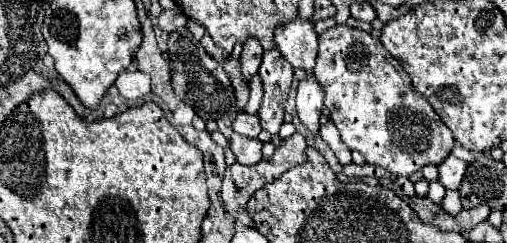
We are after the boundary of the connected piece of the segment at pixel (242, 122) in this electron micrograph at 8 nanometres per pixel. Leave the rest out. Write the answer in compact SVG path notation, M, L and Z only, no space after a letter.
M240 113L236 117L236 121L232 123L232 129L244 137L258 137L258 133L262 131L260 127L260 117L258 115L248 115L248 113Z

